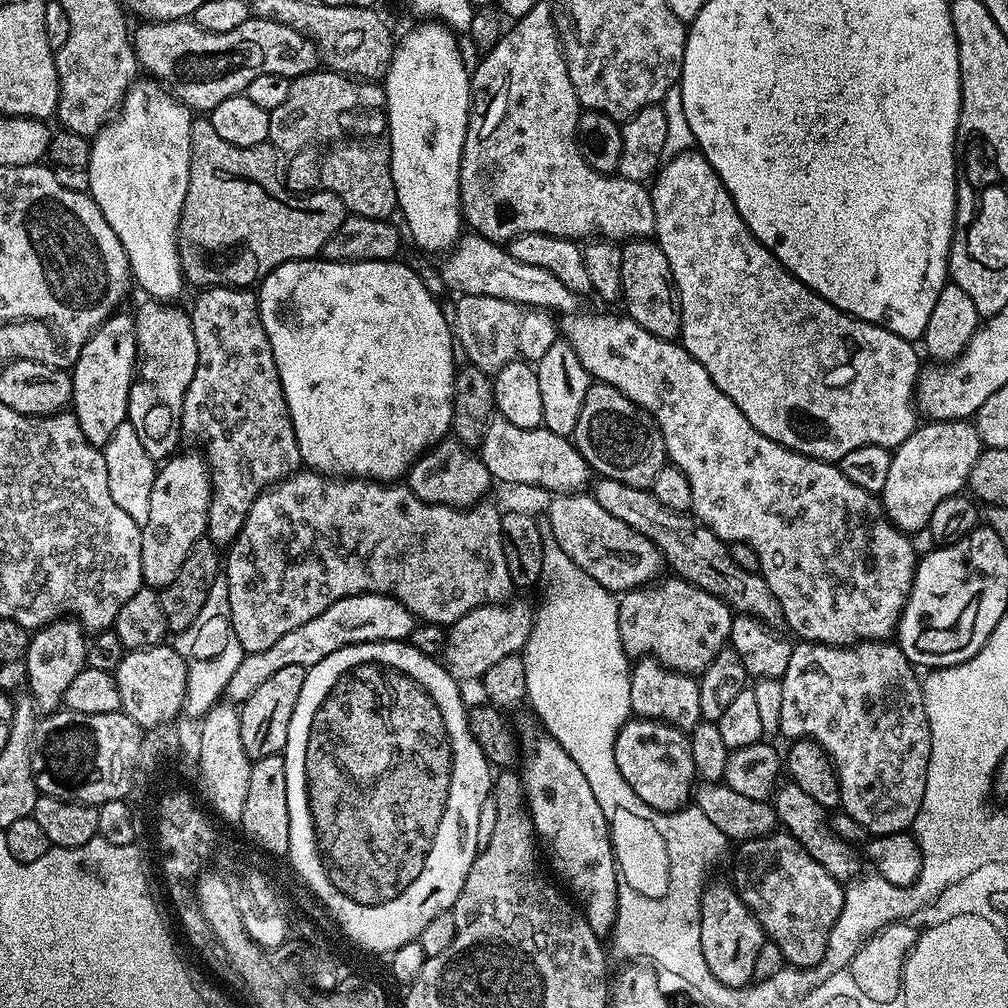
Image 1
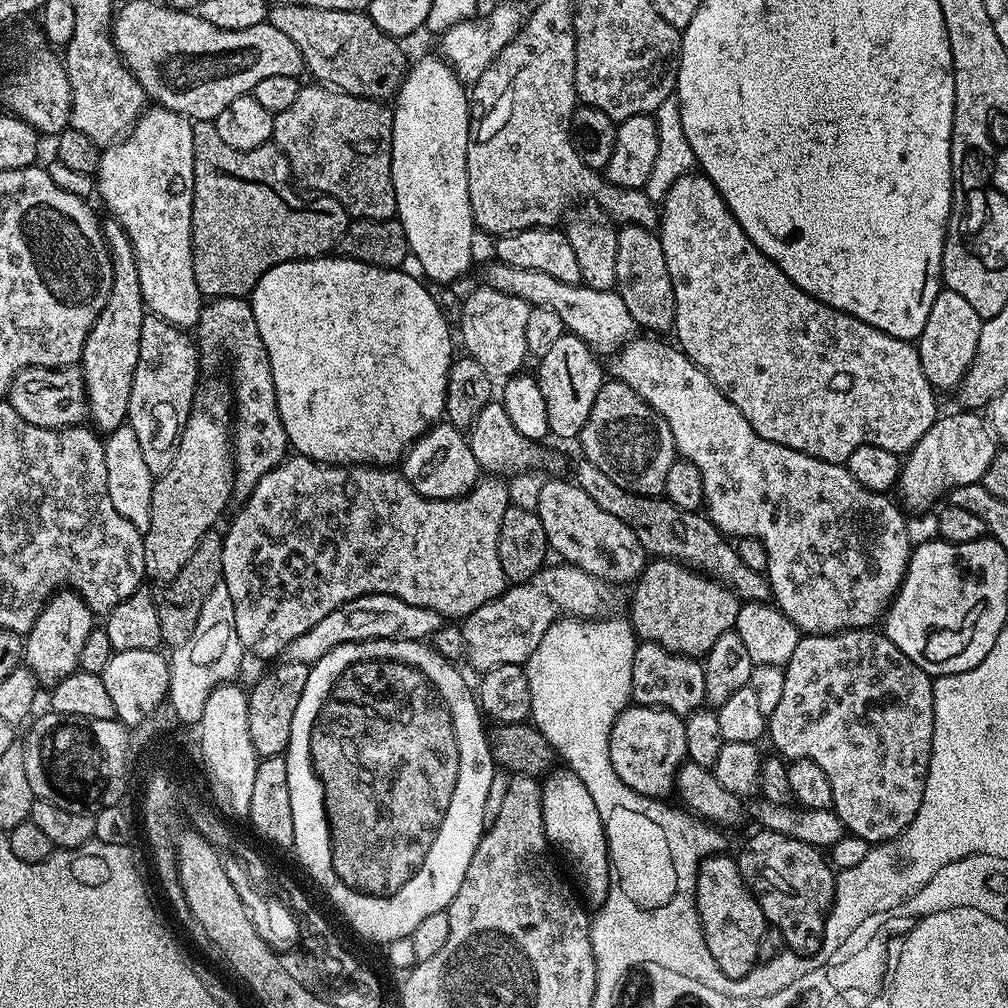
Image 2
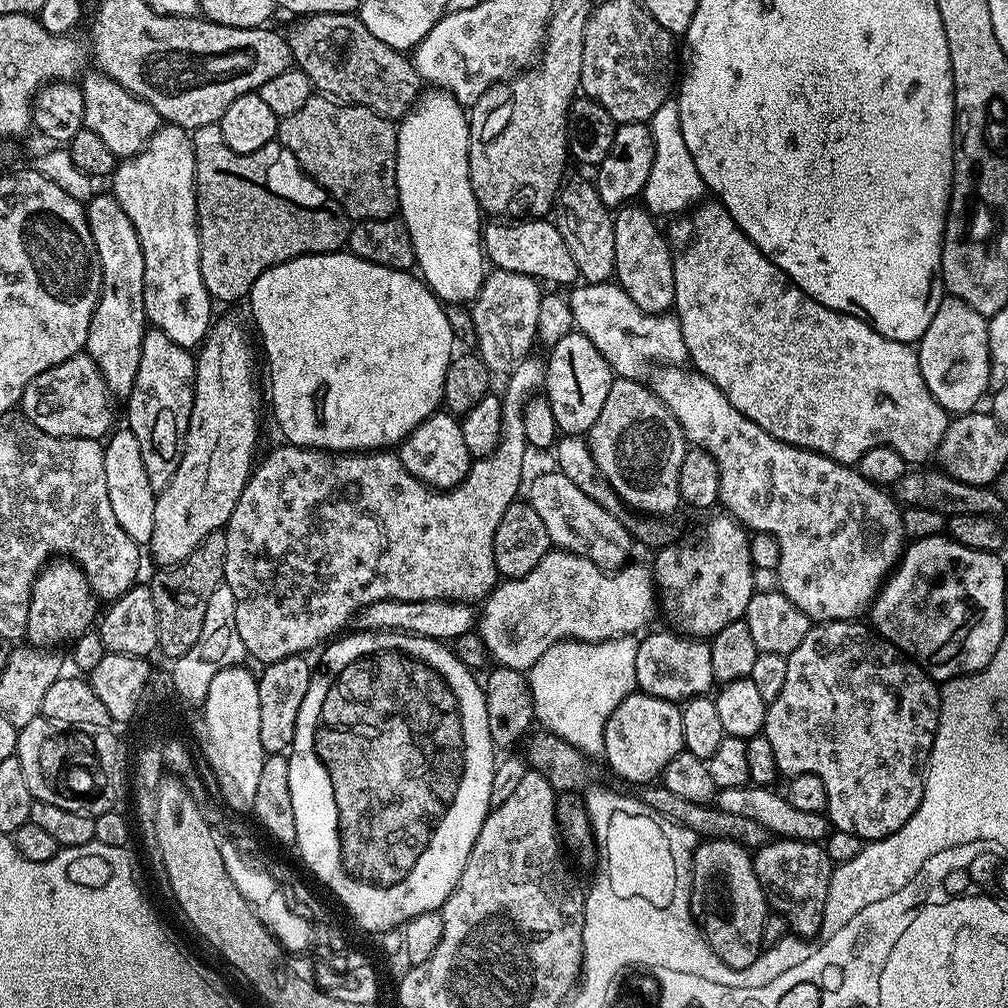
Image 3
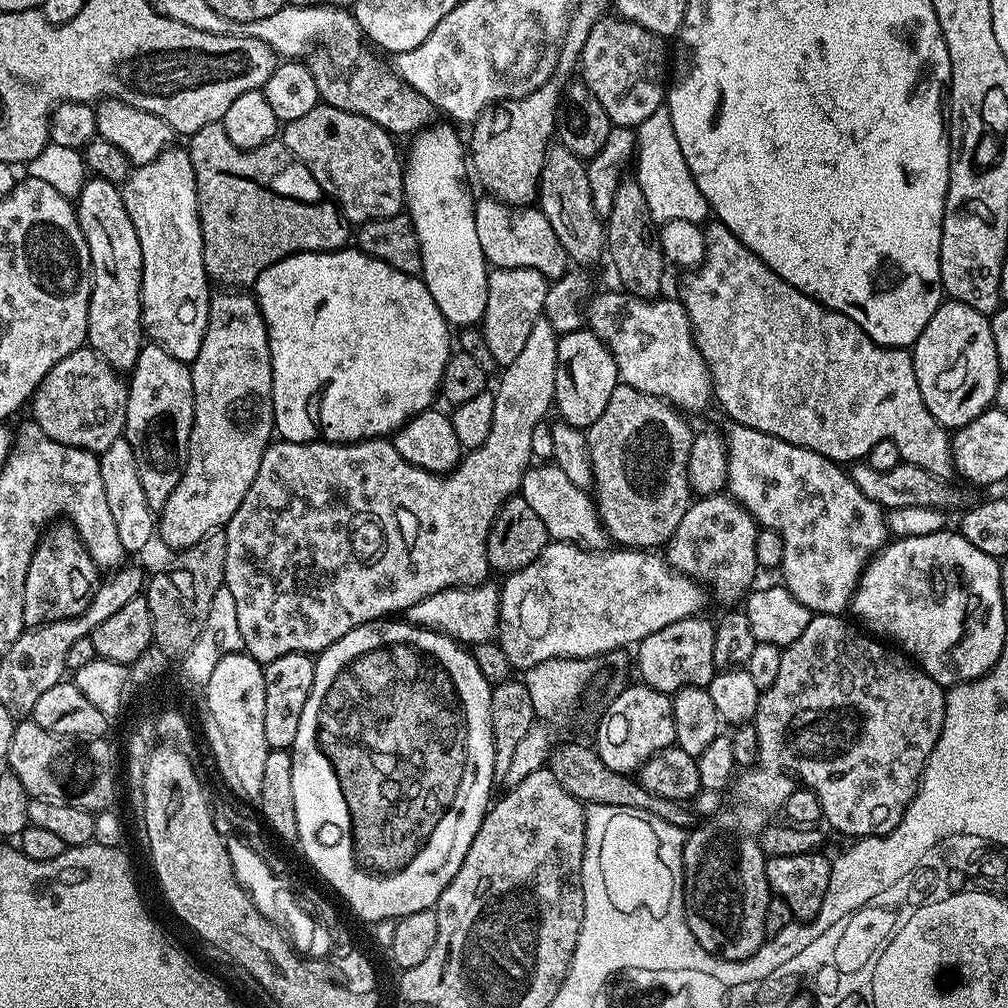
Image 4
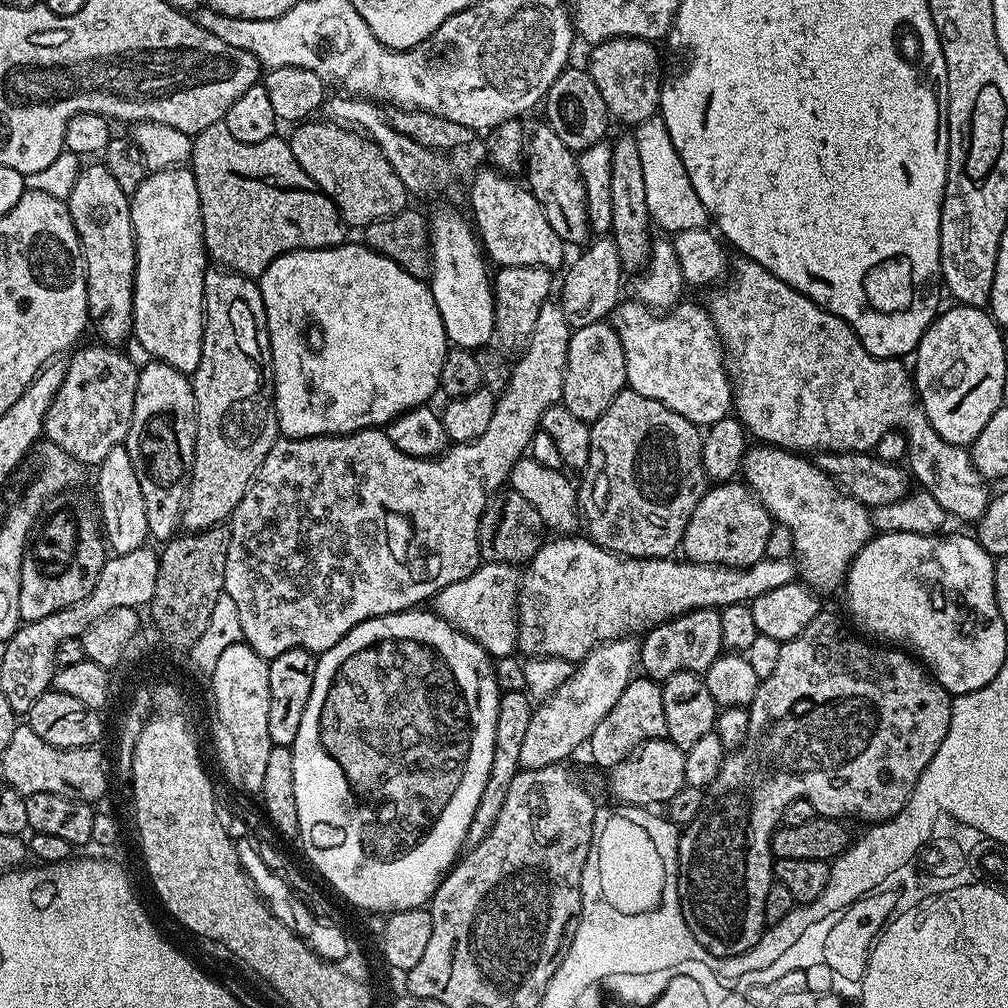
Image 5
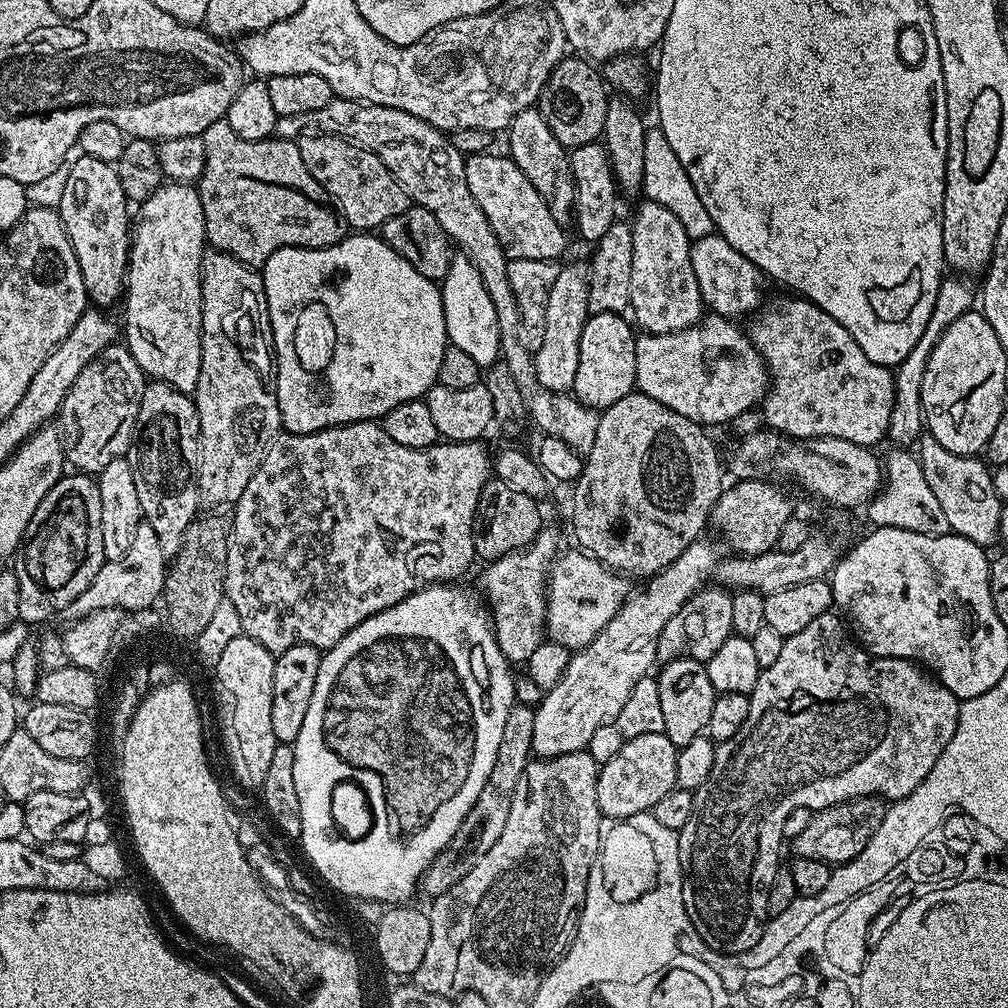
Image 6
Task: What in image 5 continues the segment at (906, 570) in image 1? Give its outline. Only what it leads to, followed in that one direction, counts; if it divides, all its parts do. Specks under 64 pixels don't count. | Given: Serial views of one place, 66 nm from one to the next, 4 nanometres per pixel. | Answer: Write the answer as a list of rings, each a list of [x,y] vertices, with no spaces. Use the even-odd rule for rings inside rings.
[[[771,446],[749,447],[744,454],[742,463],[742,480],[755,492],[764,509],[771,514],[773,521],[785,524],[794,534],[794,559],[798,565],[799,575],[803,583],[813,592],[825,594],[832,592],[845,583],[848,567],[854,558],[868,545],[874,535],[873,513],[862,502],[849,496],[832,477],[820,469],[819,463],[812,464],[807,455],[797,454],[787,448]]]

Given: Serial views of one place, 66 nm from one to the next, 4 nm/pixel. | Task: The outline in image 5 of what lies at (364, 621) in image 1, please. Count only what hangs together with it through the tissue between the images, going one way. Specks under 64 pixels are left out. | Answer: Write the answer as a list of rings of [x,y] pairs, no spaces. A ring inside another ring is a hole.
[[[481,563],[472,576],[462,578],[462,582],[450,582],[450,586],[436,593],[434,611],[448,623],[448,627],[456,628],[478,642],[489,656],[513,655],[518,648],[516,609],[520,602],[521,579],[522,572],[517,565]]]

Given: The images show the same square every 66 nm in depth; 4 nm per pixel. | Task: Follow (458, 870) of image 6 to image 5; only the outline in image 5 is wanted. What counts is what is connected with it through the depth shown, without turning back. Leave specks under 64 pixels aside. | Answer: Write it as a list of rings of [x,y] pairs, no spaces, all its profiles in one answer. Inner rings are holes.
[[[527,691],[505,692],[498,702],[498,726],[494,726],[494,758],[490,766],[490,774],[486,778],[486,786],[482,786],[482,798],[478,798],[478,810],[474,810],[474,818],[470,822],[467,843],[475,845],[490,834],[494,822],[498,822],[498,813],[506,803],[506,794],[510,790],[510,782],[521,772],[522,741],[530,726],[530,718],[534,700]]]

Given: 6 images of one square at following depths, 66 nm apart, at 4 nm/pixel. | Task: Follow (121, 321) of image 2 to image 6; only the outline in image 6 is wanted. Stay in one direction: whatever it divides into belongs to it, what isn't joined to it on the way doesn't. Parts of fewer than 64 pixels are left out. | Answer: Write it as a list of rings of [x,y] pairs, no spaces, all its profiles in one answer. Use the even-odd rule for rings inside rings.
[[[83,154],[77,157],[73,164],[67,165],[66,190],[62,190],[62,202],[58,211],[66,234],[70,238],[70,246],[74,246],[74,254],[78,258],[78,270],[82,270],[82,282],[86,286],[89,301],[101,310],[108,310],[126,291],[130,251],[130,216],[128,220],[130,202],[122,190],[122,182],[118,182],[115,167],[109,161],[90,158]]]

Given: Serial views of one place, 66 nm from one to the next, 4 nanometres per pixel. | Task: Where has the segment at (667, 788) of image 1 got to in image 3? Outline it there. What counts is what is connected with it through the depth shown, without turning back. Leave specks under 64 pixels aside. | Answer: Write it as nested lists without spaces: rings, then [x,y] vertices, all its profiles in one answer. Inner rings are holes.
[[[639,690],[622,698],[604,727],[603,759],[608,760],[613,774],[635,786],[659,781],[671,759],[684,751],[680,710],[677,701],[654,698]]]

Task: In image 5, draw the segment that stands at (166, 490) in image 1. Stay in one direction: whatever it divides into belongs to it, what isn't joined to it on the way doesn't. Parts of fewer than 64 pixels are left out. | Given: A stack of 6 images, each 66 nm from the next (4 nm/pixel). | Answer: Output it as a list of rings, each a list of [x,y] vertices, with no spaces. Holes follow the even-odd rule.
[[[219,266],[205,271],[202,358],[190,379],[196,403],[196,449],[182,524],[188,532],[204,532],[207,528],[223,525],[231,517],[278,439],[276,397],[272,387],[272,347],[260,286],[253,277],[240,276]]]

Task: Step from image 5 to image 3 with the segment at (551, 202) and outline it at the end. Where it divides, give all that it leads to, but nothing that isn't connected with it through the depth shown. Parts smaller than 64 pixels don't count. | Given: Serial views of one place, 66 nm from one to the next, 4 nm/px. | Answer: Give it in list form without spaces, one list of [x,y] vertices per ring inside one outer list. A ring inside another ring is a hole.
[[[565,179],[556,194],[554,223],[566,250],[574,257],[580,280],[585,284],[607,284],[613,279],[614,266],[614,216],[598,198],[598,190],[591,179]]]

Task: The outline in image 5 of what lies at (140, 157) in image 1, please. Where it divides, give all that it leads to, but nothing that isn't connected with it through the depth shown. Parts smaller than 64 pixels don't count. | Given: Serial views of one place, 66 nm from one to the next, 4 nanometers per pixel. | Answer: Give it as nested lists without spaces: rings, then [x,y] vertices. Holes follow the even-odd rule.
[[[191,167],[167,168],[161,172],[148,172],[144,181],[138,186],[138,190],[130,193],[132,206],[132,225],[136,235],[136,273],[134,274],[134,306],[132,307],[132,336],[137,340],[152,360],[161,360],[166,366],[174,370],[191,374],[196,371],[198,362],[202,358],[202,338],[204,337],[204,273],[209,267],[210,261],[204,247],[204,223],[200,217],[200,195],[196,179]]]

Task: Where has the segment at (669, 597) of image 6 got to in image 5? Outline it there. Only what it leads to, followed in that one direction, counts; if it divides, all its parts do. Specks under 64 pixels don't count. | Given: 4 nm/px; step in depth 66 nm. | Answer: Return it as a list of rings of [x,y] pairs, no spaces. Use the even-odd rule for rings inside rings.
[[[635,639],[607,640],[598,645],[573,667],[572,676],[560,684],[556,692],[533,707],[530,726],[522,741],[521,769],[564,764],[567,756],[587,745],[594,734],[594,726],[614,710],[614,702],[622,698],[622,690],[626,690],[634,678],[632,667],[637,667],[640,644],[632,640]]]

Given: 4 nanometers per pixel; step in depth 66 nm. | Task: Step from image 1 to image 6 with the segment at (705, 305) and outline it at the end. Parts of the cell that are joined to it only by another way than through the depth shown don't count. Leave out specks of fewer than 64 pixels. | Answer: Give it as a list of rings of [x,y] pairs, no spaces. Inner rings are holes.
[[[795,294],[784,295],[788,296],[776,296],[768,305],[765,303],[748,320],[753,319],[749,322],[748,326],[746,324],[746,335],[764,360],[764,365],[767,366],[770,377],[768,390],[762,399],[763,423],[771,431],[781,432],[784,436],[793,436],[795,440],[805,440],[806,438],[846,438],[846,442],[854,442],[855,444],[863,444],[865,446],[876,446],[879,440],[883,441],[885,439],[888,423],[890,422],[890,410],[894,406],[894,398],[897,393],[894,386],[893,369],[882,366],[878,362],[870,362],[870,358],[866,358],[866,354],[862,354],[862,346],[858,346],[858,342],[854,342],[850,330],[846,330],[846,326],[842,326],[842,322],[830,318],[830,314],[826,314],[826,310],[822,310],[817,304],[812,304]],[[927,434],[921,435],[918,441],[918,457],[927,485],[938,498],[951,531],[981,546],[995,545],[1000,531],[1002,501],[992,485],[989,465],[976,456],[954,454]]]

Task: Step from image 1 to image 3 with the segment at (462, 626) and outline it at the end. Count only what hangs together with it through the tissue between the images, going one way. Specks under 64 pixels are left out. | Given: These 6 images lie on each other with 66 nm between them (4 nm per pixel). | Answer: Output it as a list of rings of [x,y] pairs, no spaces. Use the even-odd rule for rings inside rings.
[[[550,550],[544,555],[542,562],[538,562],[538,566],[534,566],[534,570],[530,570],[530,574],[526,574],[517,580],[501,579],[496,587],[492,589],[491,596],[483,601],[482,607],[484,609],[479,609],[478,612],[478,631],[489,657],[497,665],[527,673],[528,669],[534,666],[534,662],[538,662],[538,658],[542,658],[542,654],[546,654],[546,650],[550,650],[550,646],[558,640],[585,640],[593,644],[599,640],[612,640],[616,636],[630,636],[639,633],[639,628],[645,627],[644,629],[647,629],[649,627],[647,624],[651,622],[652,615],[658,612],[658,589],[652,578],[651,567],[644,565],[643,568],[642,565],[633,564],[632,562],[619,570],[608,571],[605,568],[600,568],[585,556],[563,550]]]

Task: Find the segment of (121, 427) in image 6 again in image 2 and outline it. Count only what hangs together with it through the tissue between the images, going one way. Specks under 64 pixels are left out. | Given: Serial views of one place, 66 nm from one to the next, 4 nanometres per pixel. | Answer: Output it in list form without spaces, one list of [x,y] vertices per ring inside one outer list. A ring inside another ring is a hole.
[[[79,367],[23,368],[12,379],[6,397],[14,411],[26,422],[43,428],[74,428],[89,419],[88,395],[84,389],[84,374]]]

